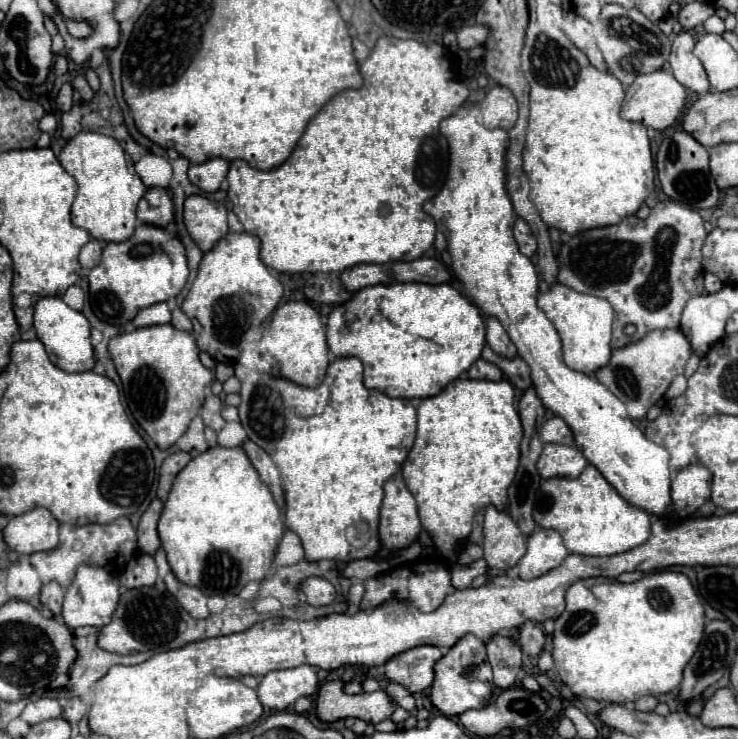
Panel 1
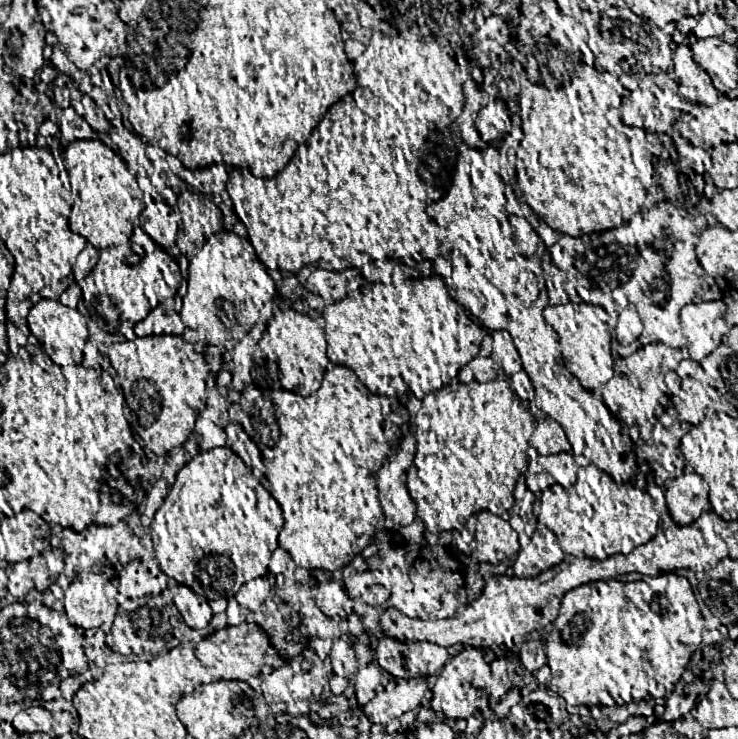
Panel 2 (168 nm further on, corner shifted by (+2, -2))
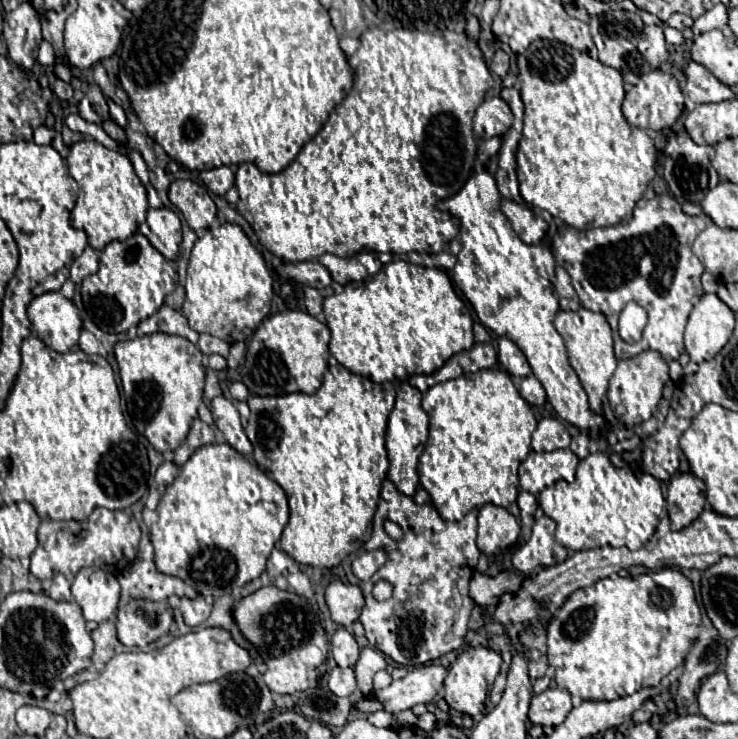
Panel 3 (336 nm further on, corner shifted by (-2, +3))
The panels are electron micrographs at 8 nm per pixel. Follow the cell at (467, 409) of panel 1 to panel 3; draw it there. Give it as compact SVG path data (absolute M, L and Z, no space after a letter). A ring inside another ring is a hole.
M483 369L457 379L437 383L423 395L423 411L429 415L429 439L417 463L421 487L429 493L435 509L447 521L461 521L471 509L487 503L509 507L519 495L517 469L529 455L537 419L531 405L519 395L513 379L503 369Z

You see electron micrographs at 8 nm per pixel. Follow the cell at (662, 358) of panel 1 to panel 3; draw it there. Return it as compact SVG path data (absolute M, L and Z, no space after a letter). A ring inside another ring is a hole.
M643 351L631 359L623 359L617 365L615 375L609 381L609 404L615 413L616 418L624 425L634 428L635 426L647 421L659 399L661 399L661 391L663 385L669 381L669 371L667 371L667 361L661 357L661 353L657 351Z

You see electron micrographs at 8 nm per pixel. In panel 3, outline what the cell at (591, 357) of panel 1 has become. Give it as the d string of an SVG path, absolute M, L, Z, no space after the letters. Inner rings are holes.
M577 309L577 311L559 311L555 315L555 329L565 341L569 363L579 375L579 381L583 389L589 395L589 405L593 411L601 411L601 399L607 393L607 385L611 375L617 369L617 359L613 355L613 339L611 339L611 327L603 313L595 313L589 309Z

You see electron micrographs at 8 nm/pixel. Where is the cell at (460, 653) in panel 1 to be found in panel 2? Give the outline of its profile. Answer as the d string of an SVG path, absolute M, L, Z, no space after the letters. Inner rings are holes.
M463 648L457 652L443 668L443 672L437 676L437 682L433 686L433 700L431 706L433 710L441 710L447 718L467 718L471 716L477 708L485 706L489 696L487 696L487 684L491 680L491 666L485 660L485 654L477 648ZM467 688L479 690L479 694L473 698L469 696Z

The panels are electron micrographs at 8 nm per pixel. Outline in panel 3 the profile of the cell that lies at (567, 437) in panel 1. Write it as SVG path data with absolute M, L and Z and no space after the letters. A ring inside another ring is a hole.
M547 417L539 421L531 443L535 451L555 451L555 449L565 449L569 445L571 445L571 435L567 433L565 425L559 419Z

